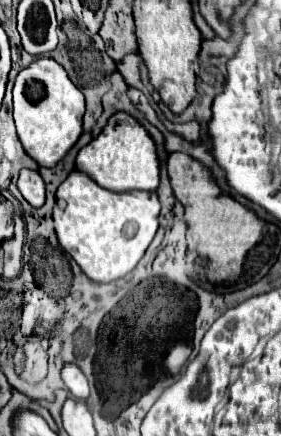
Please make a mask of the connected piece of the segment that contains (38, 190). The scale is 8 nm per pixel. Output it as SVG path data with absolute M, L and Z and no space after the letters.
M21 170L17 184L19 184L19 192L23 194L23 198L31 206L39 208L39 206L45 204L45 182L39 176L39 172L35 172L35 170Z

